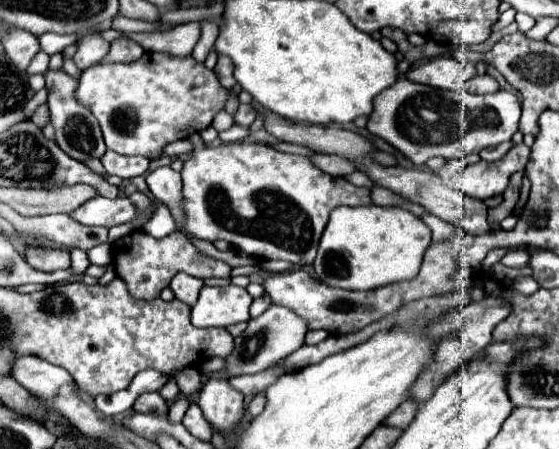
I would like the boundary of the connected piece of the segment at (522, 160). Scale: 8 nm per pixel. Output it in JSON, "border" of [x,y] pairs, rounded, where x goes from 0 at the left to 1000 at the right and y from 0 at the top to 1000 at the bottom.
{"border":[[[923,321],[891,361],[859,356],[855,365],[830,370],[826,383],[819,383],[819,392],[809,401],[809,419],[852,445],[873,445],[880,437],[902,432],[909,396],[919,383],[934,383],[941,374],[945,352],[948,330],[941,321]]]}

